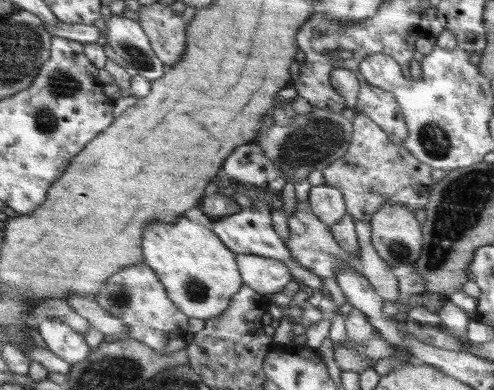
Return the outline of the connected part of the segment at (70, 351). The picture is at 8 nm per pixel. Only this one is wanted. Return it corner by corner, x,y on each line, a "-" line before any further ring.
46,319
37,327
47,348
68,363
78,363
89,354
90,349
85,336
73,330
66,323
62,323
58,319

